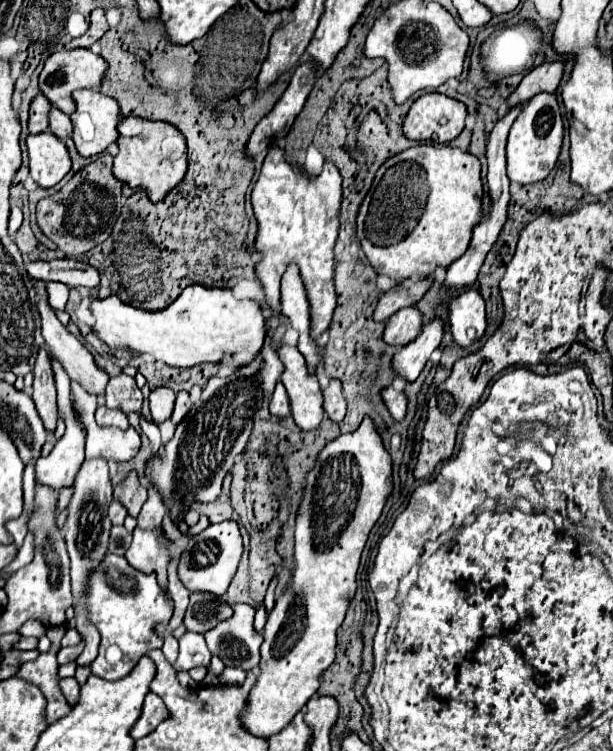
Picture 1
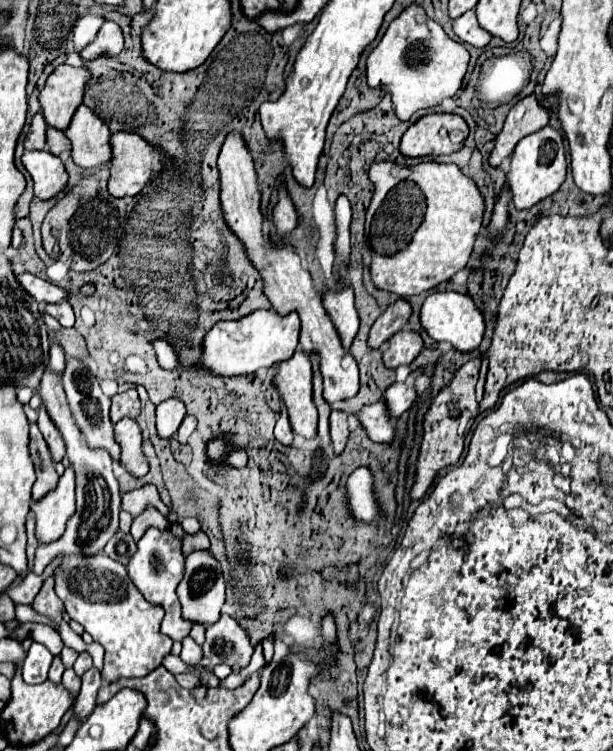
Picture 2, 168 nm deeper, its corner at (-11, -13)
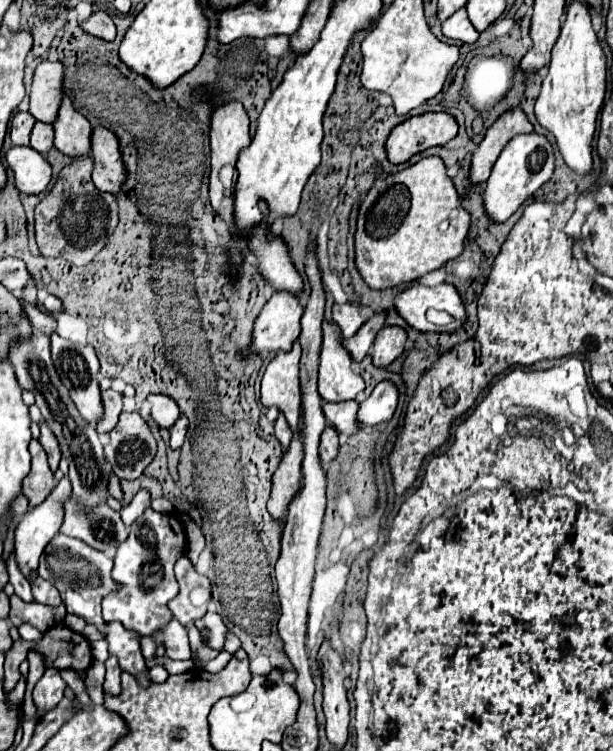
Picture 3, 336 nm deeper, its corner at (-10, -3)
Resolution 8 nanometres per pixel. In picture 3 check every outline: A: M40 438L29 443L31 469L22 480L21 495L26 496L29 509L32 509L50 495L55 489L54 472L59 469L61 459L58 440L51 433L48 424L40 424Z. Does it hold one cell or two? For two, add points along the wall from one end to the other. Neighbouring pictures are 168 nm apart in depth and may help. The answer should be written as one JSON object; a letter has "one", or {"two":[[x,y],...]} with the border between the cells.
{"A":{"two":[[39,440],[46,455],[47,465],[53,472]]}}

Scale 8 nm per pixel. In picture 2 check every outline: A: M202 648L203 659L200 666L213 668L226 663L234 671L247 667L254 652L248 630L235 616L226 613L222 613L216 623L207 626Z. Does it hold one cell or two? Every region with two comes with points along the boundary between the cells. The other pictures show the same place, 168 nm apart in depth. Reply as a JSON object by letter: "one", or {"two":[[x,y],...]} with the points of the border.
{"A":"one"}

